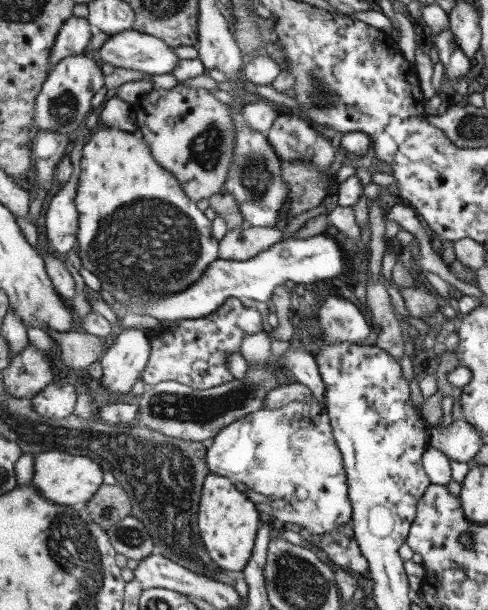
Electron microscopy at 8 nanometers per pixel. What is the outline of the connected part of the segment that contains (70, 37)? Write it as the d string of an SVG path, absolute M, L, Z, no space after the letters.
M74 18L66 22L55 41L54 56L51 57L51 71L63 60L71 55L81 54L87 48L93 36L91 24L87 18Z

